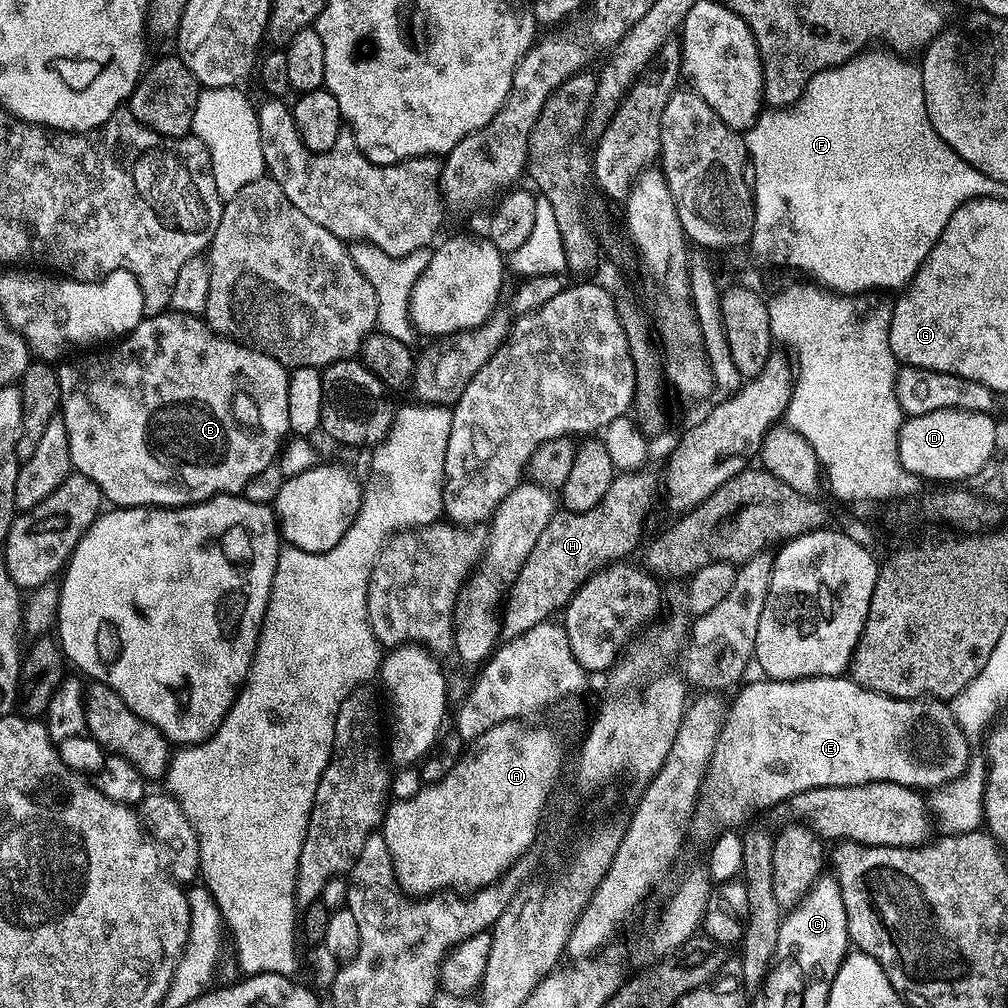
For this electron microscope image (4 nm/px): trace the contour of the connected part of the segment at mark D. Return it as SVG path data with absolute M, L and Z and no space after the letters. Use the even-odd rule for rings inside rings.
M961 408L934 410L934 414L918 414L905 419L898 434L898 454L902 466L910 474L919 476L921 481L944 480L940 482L964 482L964 479L975 478L982 466L993 463L997 455L996 437L998 429L987 412L967 412Z

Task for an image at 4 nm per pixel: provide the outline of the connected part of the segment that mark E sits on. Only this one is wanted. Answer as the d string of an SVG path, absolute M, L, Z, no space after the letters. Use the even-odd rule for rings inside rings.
M847 675L843 676L811 676L809 680L770 680L759 678L753 684L745 683L739 689L740 693L732 700L732 705L727 705L722 716L718 742L714 742L714 754L710 754L708 769L700 783L700 794L696 798L694 807L694 826L704 836L715 837L725 830L736 830L739 824L744 824L752 816L752 811L760 812L763 808L772 808L775 804L783 805L794 794L802 790L814 790L822 786L858 786L870 782L894 782L907 788L917 790L935 790L941 784L961 776L970 763L968 757L969 737L965 736L960 728L960 723L952 716L951 707L944 702L933 702L931 699L899 700L881 692L871 692Z

